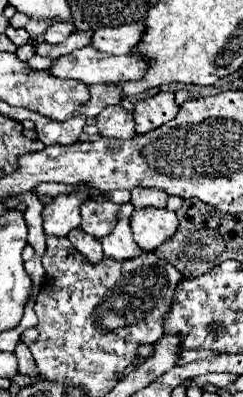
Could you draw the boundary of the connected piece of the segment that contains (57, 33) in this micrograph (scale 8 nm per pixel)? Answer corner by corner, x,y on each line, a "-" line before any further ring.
54,23
52,27
48,27
48,31
44,33
44,37
46,37
48,43
58,45
58,43
66,41
70,37
70,33
74,33
74,31
76,31
76,27
70,25
70,23

